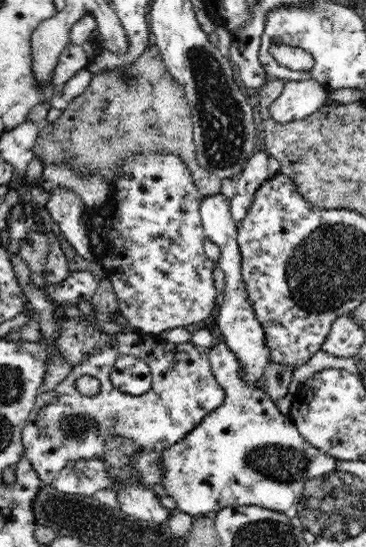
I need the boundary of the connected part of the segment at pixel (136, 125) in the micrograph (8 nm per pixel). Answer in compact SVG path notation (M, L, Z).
M148 45L129 67L94 75L88 88L61 110L61 116L56 122L45 122L40 126L34 155L41 159L44 167L59 160L68 160L72 167L79 168L81 172L100 171L104 180L111 184L115 183L115 173L123 159L137 153L172 153L192 171L195 185L202 196L215 195L221 191L222 179L201 168L194 157L193 120L185 92L169 74L156 45Z

